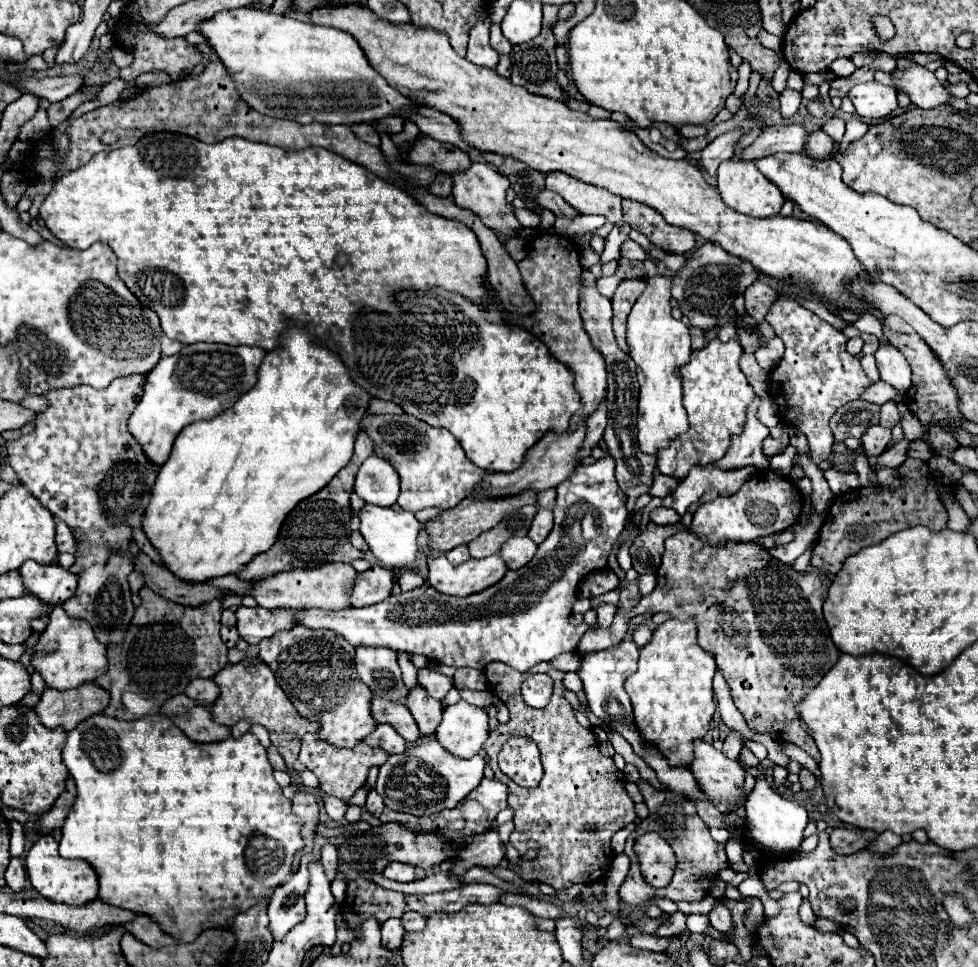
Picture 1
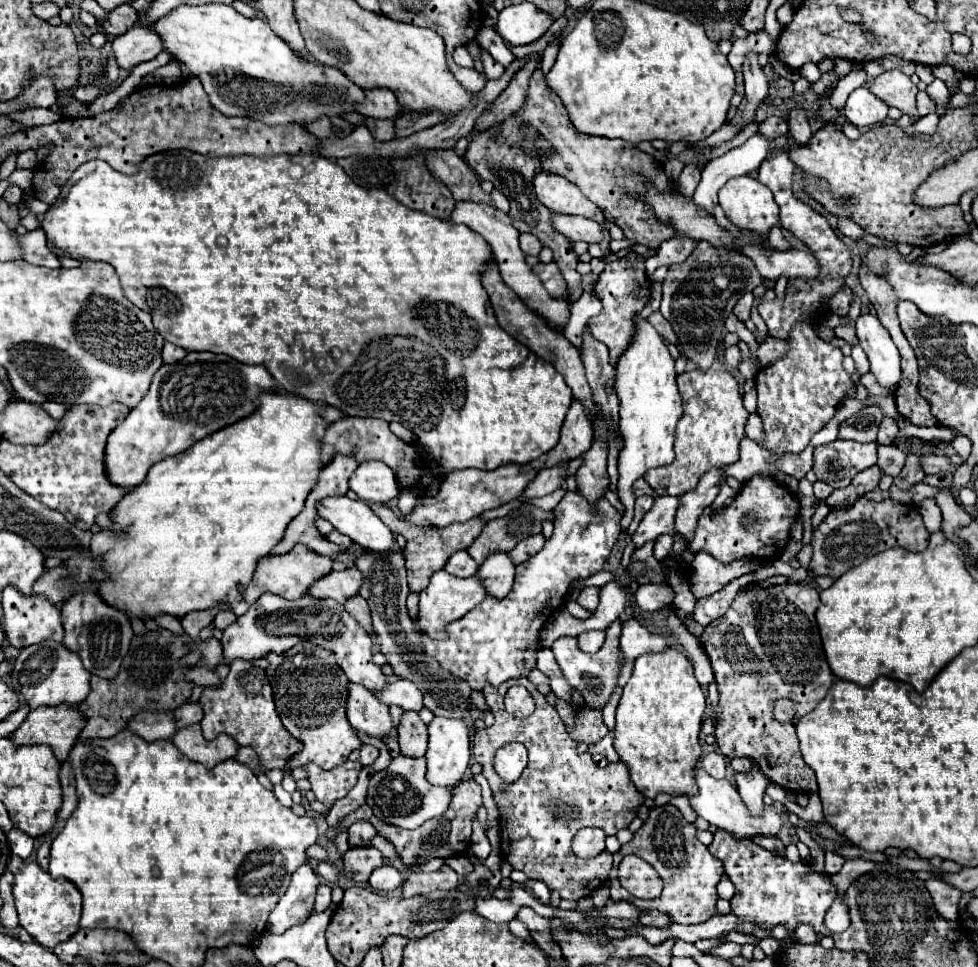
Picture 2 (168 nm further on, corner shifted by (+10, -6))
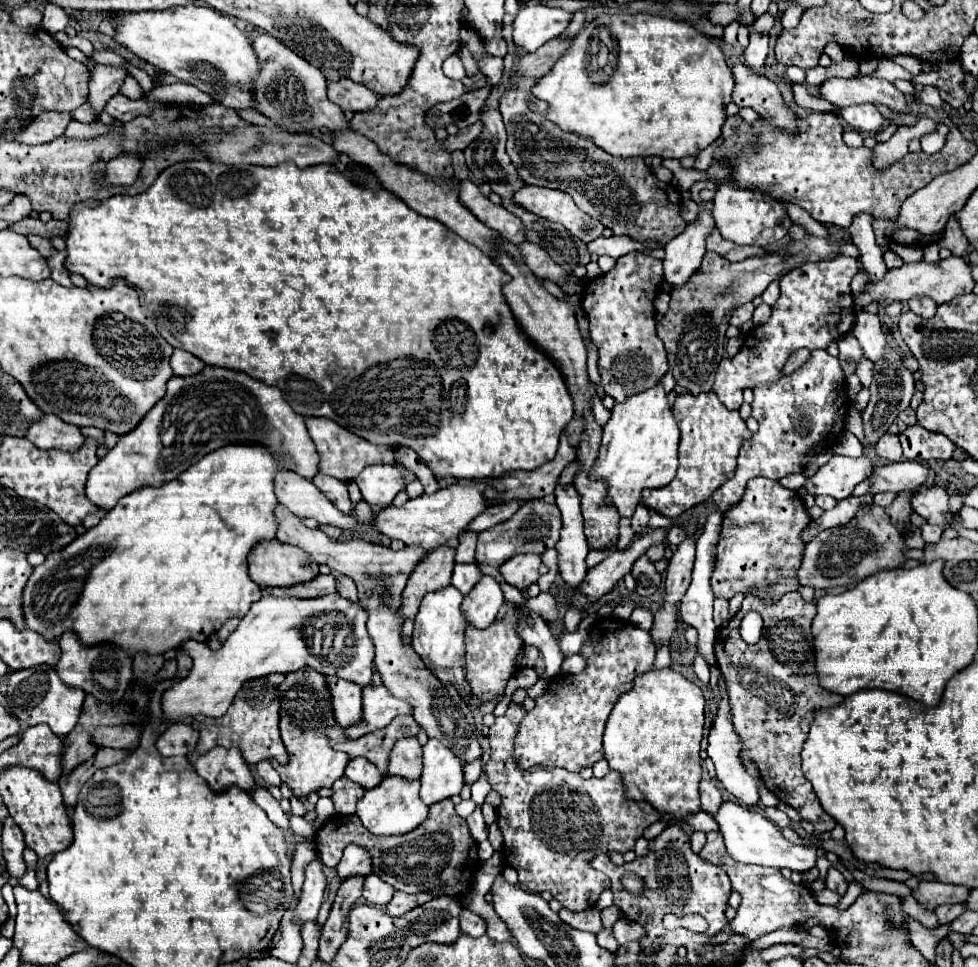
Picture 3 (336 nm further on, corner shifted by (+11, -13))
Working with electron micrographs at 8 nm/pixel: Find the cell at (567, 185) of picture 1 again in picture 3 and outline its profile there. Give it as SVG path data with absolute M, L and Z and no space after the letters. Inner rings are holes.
M524 185L514 193L514 201L518 201L518 205L530 209L530 213L536 213L538 217L564 225L566 229L570 229L570 233L574 233L574 237L580 237L584 243L600 237L604 231L604 225L580 211L572 197L564 191Z

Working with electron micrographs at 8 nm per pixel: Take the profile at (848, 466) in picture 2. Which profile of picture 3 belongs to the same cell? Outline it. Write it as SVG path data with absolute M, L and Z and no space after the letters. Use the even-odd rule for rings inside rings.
M832 455L826 465L822 465L814 477L806 483L806 489L812 495L830 495L836 499L850 497L854 487L870 477L874 471L874 463L870 457L862 455L858 459Z

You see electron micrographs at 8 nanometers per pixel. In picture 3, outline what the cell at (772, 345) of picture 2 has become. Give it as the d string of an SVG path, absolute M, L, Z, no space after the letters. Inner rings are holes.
M798 349L798 351L794 351L794 353L788 357L782 373L784 373L784 375L790 375L790 373L792 373L794 369L798 369L798 365L802 365L808 357L810 357L810 351L808 351L808 349Z

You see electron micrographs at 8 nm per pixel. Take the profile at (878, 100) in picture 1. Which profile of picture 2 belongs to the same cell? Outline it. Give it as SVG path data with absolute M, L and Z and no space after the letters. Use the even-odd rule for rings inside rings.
M867 88L853 90L845 104L847 120L859 128L883 124L883 120L887 118L887 110L889 106L877 96L873 96Z

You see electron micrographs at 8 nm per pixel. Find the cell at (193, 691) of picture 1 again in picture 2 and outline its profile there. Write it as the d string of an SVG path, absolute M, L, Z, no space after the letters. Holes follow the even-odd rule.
M199 702L197 704L183 704L181 708L177 708L173 712L173 718L177 722L177 730L183 730L183 728L187 728L191 724L199 724L201 722L203 708L201 708Z

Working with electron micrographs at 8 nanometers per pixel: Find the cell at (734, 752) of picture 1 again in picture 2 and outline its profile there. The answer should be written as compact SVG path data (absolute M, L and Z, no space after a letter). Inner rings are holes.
M715 752L707 754L707 756L701 760L701 766L703 766L703 770L707 770L707 774L711 774L713 778L725 778L725 774L727 774L727 760L725 760L725 756L715 754Z

